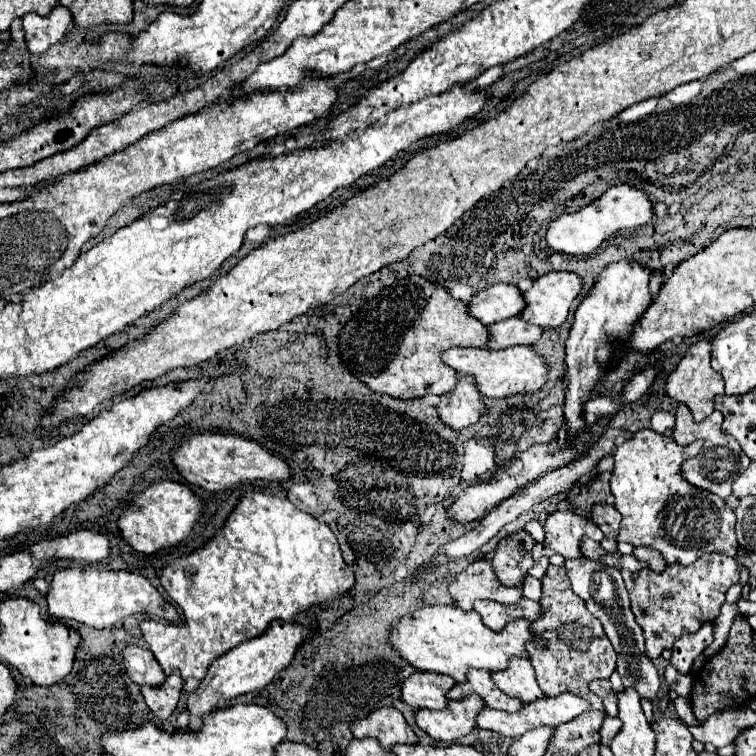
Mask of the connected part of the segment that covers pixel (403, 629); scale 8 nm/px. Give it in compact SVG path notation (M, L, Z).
M425 606L419 608L411 614L405 614L391 630L389 630L389 644L391 648L395 648L401 658L405 658L413 668L421 670L421 672L433 672L433 674L447 674L451 676L455 682L465 680L465 674L469 668L483 668L483 670L503 670L509 662L511 656L517 658L527 658L527 650L525 650L525 642L529 640L539 640L545 644L545 640L541 638L533 638L529 632L529 620L509 620L509 624L505 624L505 628L501 632L493 632L491 628L487 628L481 620L481 616L477 616L475 610L461 610L455 606Z

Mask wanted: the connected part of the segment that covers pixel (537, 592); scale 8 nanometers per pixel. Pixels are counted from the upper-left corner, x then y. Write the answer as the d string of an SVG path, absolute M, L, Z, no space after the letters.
M527 574L523 578L521 588L523 588L523 598L529 598L529 600L539 600L541 598L541 580Z

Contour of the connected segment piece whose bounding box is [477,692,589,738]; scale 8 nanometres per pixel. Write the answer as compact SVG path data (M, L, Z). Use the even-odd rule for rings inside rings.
M563 694L563 696L555 696L555 698L547 698L545 700L535 700L533 704L523 704L521 710L517 712L501 712L501 710L491 710L491 708L483 708L479 714L477 714L477 728L481 730L491 730L495 734L501 734L501 736L509 736L509 738L519 738L523 736L527 730L533 730L537 726L557 726L557 724L565 724L573 718L577 718L579 714L587 712L589 710L589 704L579 698L579 696L573 696L573 694Z

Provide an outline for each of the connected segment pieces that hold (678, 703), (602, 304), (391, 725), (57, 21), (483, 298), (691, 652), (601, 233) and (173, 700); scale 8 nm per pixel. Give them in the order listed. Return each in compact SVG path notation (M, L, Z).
M675 698L673 700L673 704L675 704L675 710L677 710L677 716L685 722L685 724L689 724L689 726L699 726L697 724L697 720L693 720L693 708L689 708L689 700L687 698Z
M623 258L617 264L609 264L595 280L589 294L575 310L575 320L567 338L567 398L565 398L565 420L569 432L585 428L581 420L583 404L591 398L591 390L603 378L607 362L611 362L617 338L625 340L637 322L637 318L649 308L651 272L631 258Z
M377 708L351 726L355 738L377 738L383 748L391 748L395 744L417 744L415 732L405 722L403 714L397 708Z
M57 4L49 16L25 14L23 30L25 30L25 42L27 42L29 52L41 54L49 46L57 44L67 32L69 24L71 24L71 12L61 4Z
M511 284L487 286L485 290L477 292L467 304L469 316L473 316L485 326L517 316L521 314L523 308L525 308L523 294L519 292L519 288Z
M703 624L699 632L681 636L673 646L671 666L675 666L681 674L689 674L693 660L713 642L713 624Z
M619 184L619 186L611 186L609 190L605 190L597 200L593 200L579 212L573 212L573 214L565 212L565 214L559 214L555 220L551 220L545 240L547 240L547 246L555 252L583 256L583 254L595 252L601 246L601 242L607 236L615 234L617 230L639 228L639 226L647 224L651 220L651 216L653 216L653 212L651 212L651 202L649 202L647 194L635 186Z
M171 672L169 676L165 676L165 682L157 688L141 686L147 706L159 720L167 720L173 714L173 710L177 708L181 686L183 686L183 680L181 680L179 672Z

